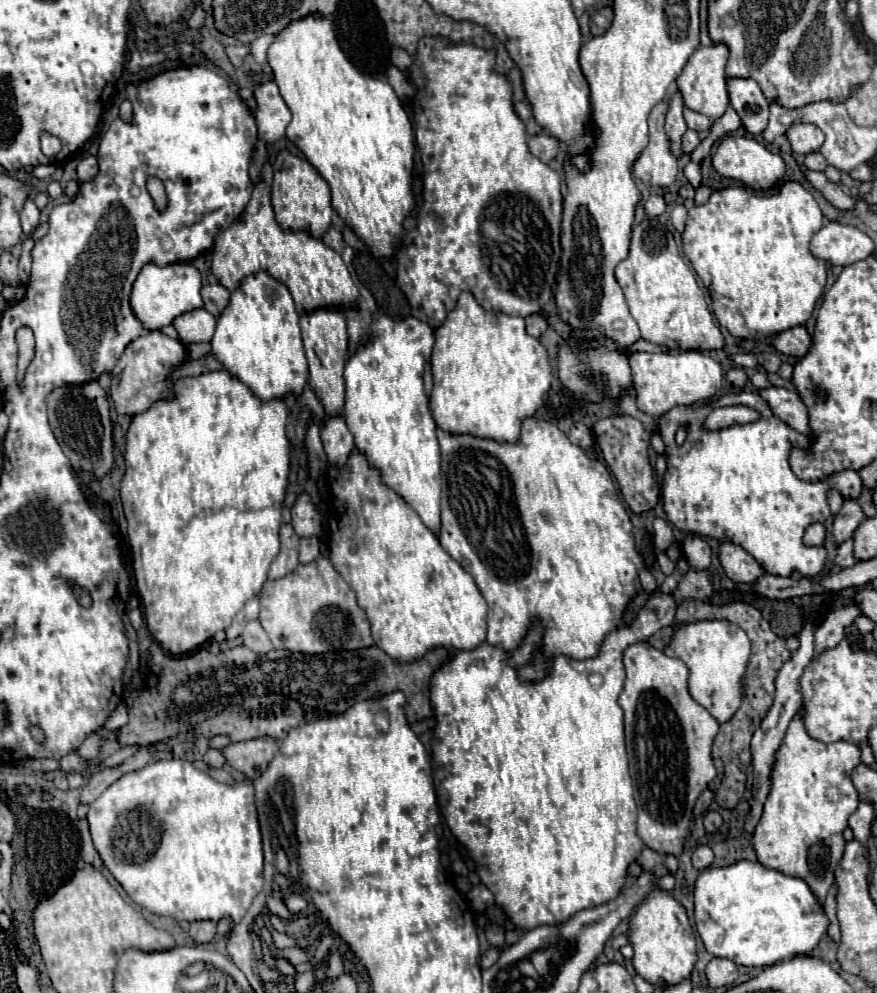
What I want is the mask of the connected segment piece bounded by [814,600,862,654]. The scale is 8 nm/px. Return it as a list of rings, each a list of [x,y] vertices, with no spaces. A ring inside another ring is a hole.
[[[852,600],[850,604],[846,604],[844,608],[832,610],[828,614],[828,618],[824,620],[824,624],[816,630],[816,654],[824,652],[826,648],[834,648],[842,638],[844,638],[844,630],[848,626],[852,626],[852,622],[856,618],[860,618],[860,606]]]

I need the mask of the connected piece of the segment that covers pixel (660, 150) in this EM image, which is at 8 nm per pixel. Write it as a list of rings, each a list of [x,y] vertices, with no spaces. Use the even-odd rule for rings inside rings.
[[[668,100],[654,106],[648,118],[650,142],[632,166],[632,174],[650,186],[666,188],[676,180],[676,158],[670,152],[668,138],[664,134],[664,116],[668,110]]]

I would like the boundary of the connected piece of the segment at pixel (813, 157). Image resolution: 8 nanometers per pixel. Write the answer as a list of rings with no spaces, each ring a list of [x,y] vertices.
[[[810,152],[802,158],[802,166],[808,168],[808,170],[818,170],[818,172],[824,172],[824,168],[828,166],[824,156],[820,152]]]

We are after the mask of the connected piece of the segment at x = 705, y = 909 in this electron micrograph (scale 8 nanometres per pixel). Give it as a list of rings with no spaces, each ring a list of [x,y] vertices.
[[[738,860],[732,866],[702,870],[694,884],[694,922],[708,954],[728,958],[738,966],[756,968],[788,960],[794,954],[808,954],[828,930],[828,918],[804,880],[786,876],[778,870],[768,870],[750,860]]]

